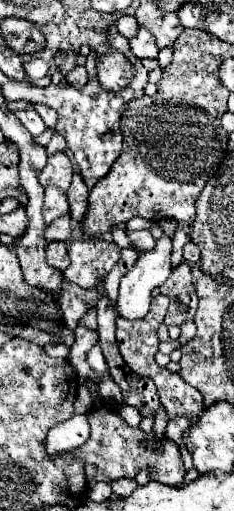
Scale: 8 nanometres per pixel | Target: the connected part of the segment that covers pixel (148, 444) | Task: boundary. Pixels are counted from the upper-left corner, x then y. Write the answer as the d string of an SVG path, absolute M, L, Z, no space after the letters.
M102 401L100 407L92 405L92 409L88 411L88 417L90 417L90 439L82 447L72 449L72 455L84 465L84 475L88 483L96 483L96 481L110 483L122 477L132 479L138 471L146 467L152 469L154 481L160 481L164 485L184 483L186 471L182 465L178 445L174 445L174 441L170 441L168 437L158 441L154 437L154 431L144 433L140 427L130 427L118 415L118 405L106 405L106 401Z

